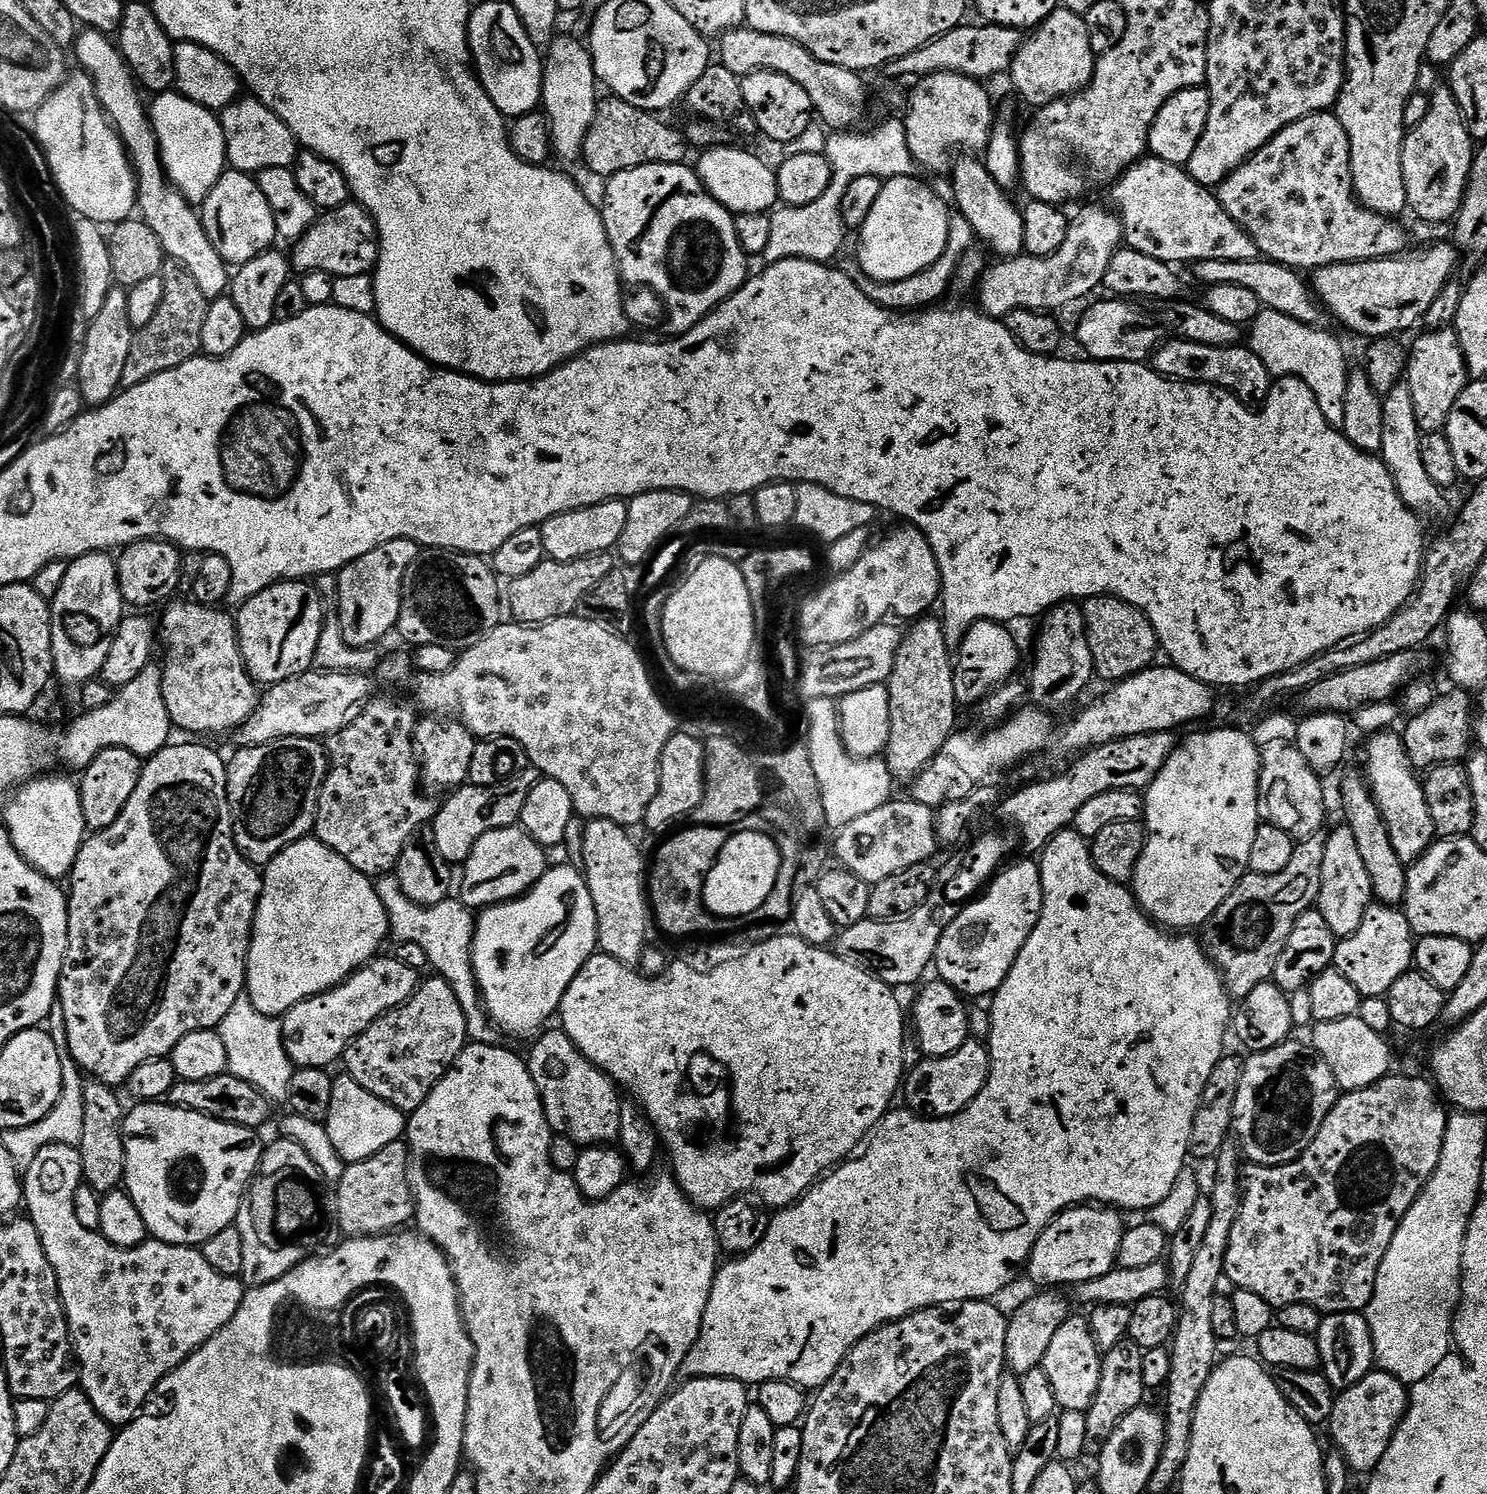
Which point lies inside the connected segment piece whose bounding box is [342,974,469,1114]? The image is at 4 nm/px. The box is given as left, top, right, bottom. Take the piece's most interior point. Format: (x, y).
(406, 1053)

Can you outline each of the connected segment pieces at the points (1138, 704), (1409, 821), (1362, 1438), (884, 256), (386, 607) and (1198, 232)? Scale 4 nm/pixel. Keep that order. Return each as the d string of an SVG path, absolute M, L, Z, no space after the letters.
M1153 666L1134 674L1128 680L1113 683L1109 687L1112 689L1101 700L1082 709L1065 728L1060 736L1061 750L1083 754L1090 748L1122 738L1155 732L1176 732L1187 724L1196 724L1206 719L1216 708L1217 689L1186 674L1181 668L1167 667Z
M1387 730L1367 737L1368 745L1364 748L1362 772L1372 790L1372 797L1375 798L1376 805L1380 808L1380 816L1386 822L1390 842L1394 842L1394 851L1398 853L1398 858L1402 858L1404 865L1410 866L1418 858L1422 858L1425 850L1437 839L1437 834L1434 830L1434 818L1430 818L1430 806L1426 806L1426 794L1421 777L1417 769L1412 767L1403 739L1397 733L1395 736L1394 733L1395 731Z
M1373 1370L1354 1386L1343 1389L1334 1402L1334 1410L1326 1425L1332 1431L1335 1451L1339 1452L1353 1473L1375 1472L1386 1454L1398 1426L1408 1409L1409 1389L1398 1378Z
M895 176L884 181L882 194L870 210L870 218L858 230L860 260L858 266L872 280L893 286L919 277L920 272L931 269L942 258L948 245L948 231L952 216L949 205L936 193L935 187L926 185L916 176Z
M395 540L385 542L370 554L362 554L354 562L340 569L336 580L336 596L340 599L340 625L346 642L355 648L367 648L379 645L379 640L395 629L398 614L402 606L402 586L406 570L421 554L421 545L413 540Z
M1145 158L1123 173L1120 179L1111 185L1110 191L1112 191L1112 200L1116 203L1114 205L1115 211L1118 213L1120 221L1124 223L1124 239L1127 247L1138 250L1142 254L1150 254L1150 258L1158 258L1158 262L1166 262L1173 266L1181 266L1180 264L1195 266L1202 262L1250 262L1261 259L1260 250L1254 242L1254 238L1250 238L1250 234L1246 230L1242 230L1238 226L1238 222L1234 222L1234 218L1230 218L1230 214L1226 214L1226 210L1220 205L1219 195L1213 189L1203 188L1201 184L1194 182L1192 175L1179 164L1162 162L1155 158Z

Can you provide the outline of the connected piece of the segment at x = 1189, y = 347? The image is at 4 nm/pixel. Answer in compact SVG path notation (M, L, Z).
M1168 338L1152 353L1150 366L1159 376L1168 380L1178 380L1185 384L1209 384L1212 388L1226 390L1249 406L1263 405L1274 383L1266 366L1262 366L1262 358L1258 358L1258 354L1254 354L1248 346L1202 346L1202 342Z

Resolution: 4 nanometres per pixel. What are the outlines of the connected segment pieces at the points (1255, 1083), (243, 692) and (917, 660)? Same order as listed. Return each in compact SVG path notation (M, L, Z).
M1289 1038L1285 1044L1265 1052L1251 1053L1244 1060L1238 1098L1234 1098L1231 1135L1249 1165L1273 1168L1294 1162L1308 1149L1310 1142L1314 1142L1318 1130L1322 1130L1322 1122L1326 1122L1326 1114L1330 1114L1337 1102L1338 1085L1330 1066L1326 1066L1323 1058L1307 1043L1304 1044L1299 1044L1296 1038Z
M176 598L163 609L164 617L158 620L158 640L164 644L162 667L162 698L168 707L173 725L184 732L197 732L197 737L208 738L211 732L235 733L254 714L262 695L242 658L242 650L236 633L236 621L231 615L220 612L219 607L205 606L188 598Z
M932 618L917 619L909 627L913 628L907 629L898 650L898 658L894 662L894 670L886 682L890 706L890 730L886 747L886 761L892 779L896 782L900 782L900 780L911 782L918 774L922 774L922 770L926 770L926 766L930 766L930 762L936 757L938 750L942 750L942 746L946 746L946 742L958 728L958 724L956 724L958 705L954 694L954 674L952 673L954 660L950 652L948 656L950 645L944 636L943 623L939 619L928 619Z

